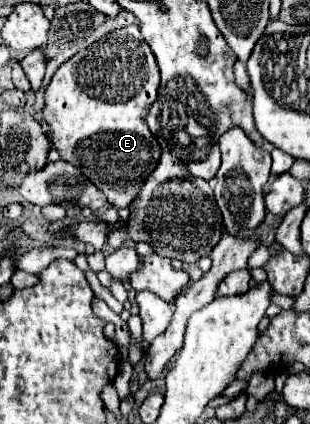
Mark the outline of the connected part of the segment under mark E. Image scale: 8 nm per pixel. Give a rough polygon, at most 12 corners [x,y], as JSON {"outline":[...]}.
{"outline":[[139,25],[57,69],[53,147],[117,209],[159,165]]}

